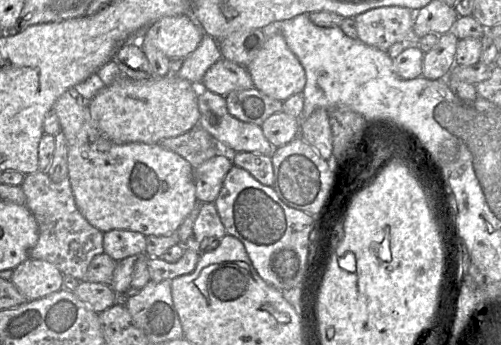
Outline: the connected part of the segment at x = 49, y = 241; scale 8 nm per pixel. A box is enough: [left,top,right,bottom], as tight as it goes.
[21,171,104,281]

